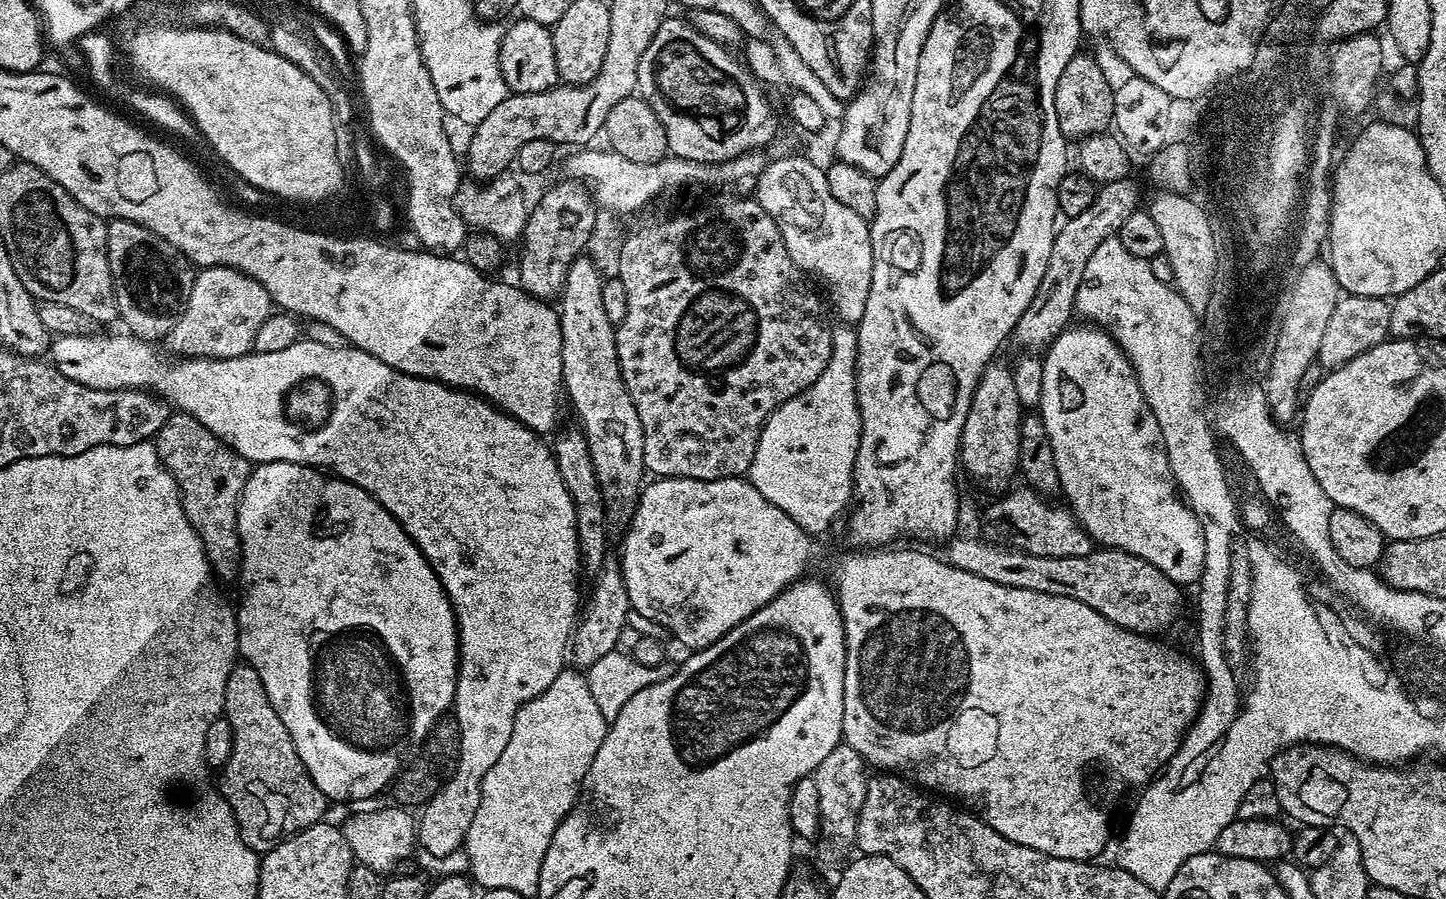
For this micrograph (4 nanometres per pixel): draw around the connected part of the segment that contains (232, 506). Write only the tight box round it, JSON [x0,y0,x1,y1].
[154,410,253,580]

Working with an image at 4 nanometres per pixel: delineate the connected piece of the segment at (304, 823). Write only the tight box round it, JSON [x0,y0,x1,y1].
[218,662,330,854]

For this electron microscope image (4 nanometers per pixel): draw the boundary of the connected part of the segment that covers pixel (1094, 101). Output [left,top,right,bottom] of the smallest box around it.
[1054,54,1115,142]

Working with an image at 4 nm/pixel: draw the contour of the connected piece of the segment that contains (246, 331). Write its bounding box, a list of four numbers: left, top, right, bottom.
[166,267,274,360]

